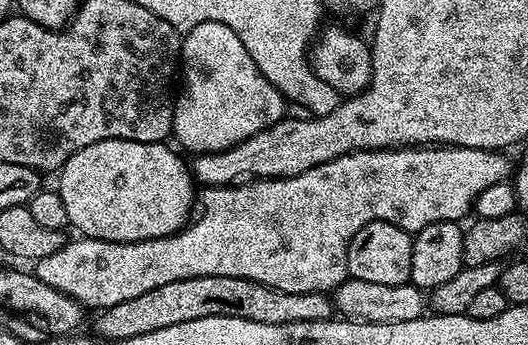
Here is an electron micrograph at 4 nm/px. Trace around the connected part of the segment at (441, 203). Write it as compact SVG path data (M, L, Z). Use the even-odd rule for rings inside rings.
M441 144L393 150L354 150L308 168L308 172L300 172L294 178L264 178L203 189L200 194L202 211L199 214L197 211L193 221L177 234L166 238L105 242L75 237L75 242L74 239L67 241L60 252L52 252L52 256L44 256L44 260L33 263L32 273L44 284L64 292L94 312L144 296L144 292L172 284L172 280L188 280L196 276L236 276L280 292L332 292L348 277L348 244L364 224L391 222L401 230L417 232L437 222L461 223L462 217L473 211L474 202L484 188L492 188L492 184L500 184L511 177L512 162L506 156L493 150Z

